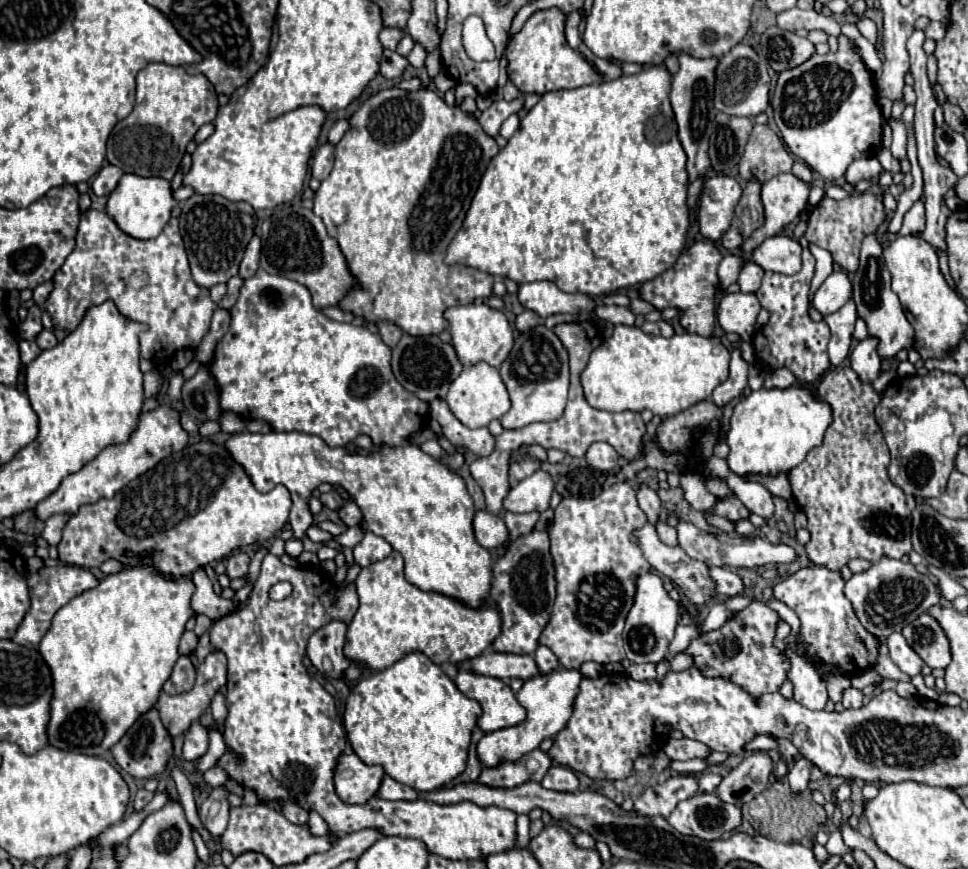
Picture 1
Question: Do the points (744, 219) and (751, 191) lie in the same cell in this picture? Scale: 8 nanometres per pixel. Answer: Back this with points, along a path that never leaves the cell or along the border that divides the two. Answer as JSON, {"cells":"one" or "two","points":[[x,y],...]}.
{"cells":"one","points":[[744,204]]}

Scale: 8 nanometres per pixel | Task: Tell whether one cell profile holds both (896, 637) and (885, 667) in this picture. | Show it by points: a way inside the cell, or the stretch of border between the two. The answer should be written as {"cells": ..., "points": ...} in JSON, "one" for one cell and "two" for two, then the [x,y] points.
{"cells":"two","points":[[886,644],[890,652],[890,659],[898,666],[898,669],[904,675],[907,675],[909,678]]}

